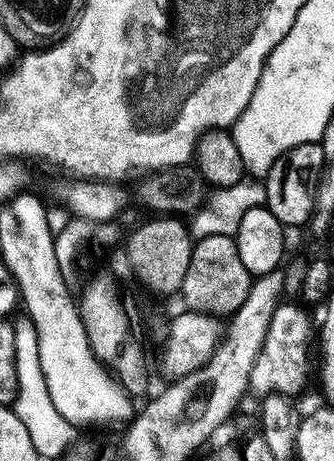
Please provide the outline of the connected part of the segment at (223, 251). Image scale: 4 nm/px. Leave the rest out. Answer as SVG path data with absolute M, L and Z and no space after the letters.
M214 234L213 237L202 237L192 245L190 254L190 270L186 270L186 278L178 289L179 295L184 295L184 300L193 312L207 312L218 318L231 317L246 302L246 294L250 294L250 286L254 277L248 273L246 266L242 266L242 257L238 255L238 246L231 236Z

